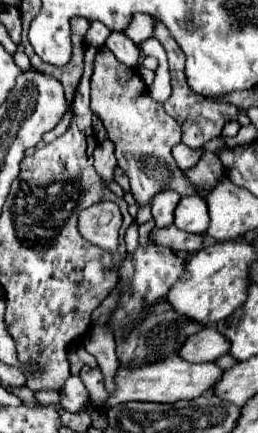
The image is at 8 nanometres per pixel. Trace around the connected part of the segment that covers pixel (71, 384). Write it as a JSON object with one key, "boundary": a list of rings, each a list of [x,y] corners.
{"boundary":[[[75,374],[67,378],[63,388],[59,390],[59,396],[61,396],[61,404],[69,412],[77,412],[89,404],[89,392],[85,390],[85,384],[81,382],[81,378]]]}

